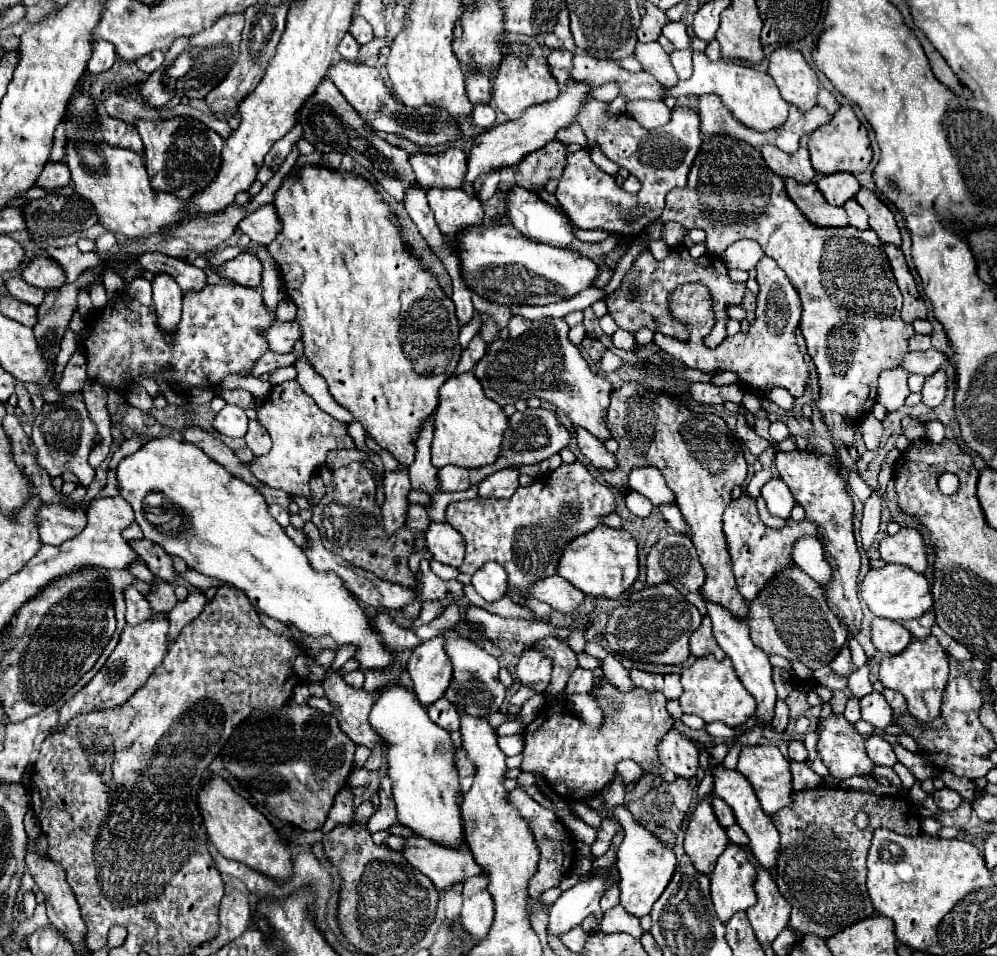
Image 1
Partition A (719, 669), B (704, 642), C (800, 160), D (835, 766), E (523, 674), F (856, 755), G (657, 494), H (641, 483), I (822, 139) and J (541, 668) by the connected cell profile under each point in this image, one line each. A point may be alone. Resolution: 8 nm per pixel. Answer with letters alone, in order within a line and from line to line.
A
B
C
D F
E J
G H
I

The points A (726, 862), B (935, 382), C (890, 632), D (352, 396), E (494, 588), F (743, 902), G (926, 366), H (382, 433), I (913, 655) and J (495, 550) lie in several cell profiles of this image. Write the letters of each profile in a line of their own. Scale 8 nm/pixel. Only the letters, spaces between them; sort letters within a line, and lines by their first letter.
A F
B
C
D H
E
G
I
J

